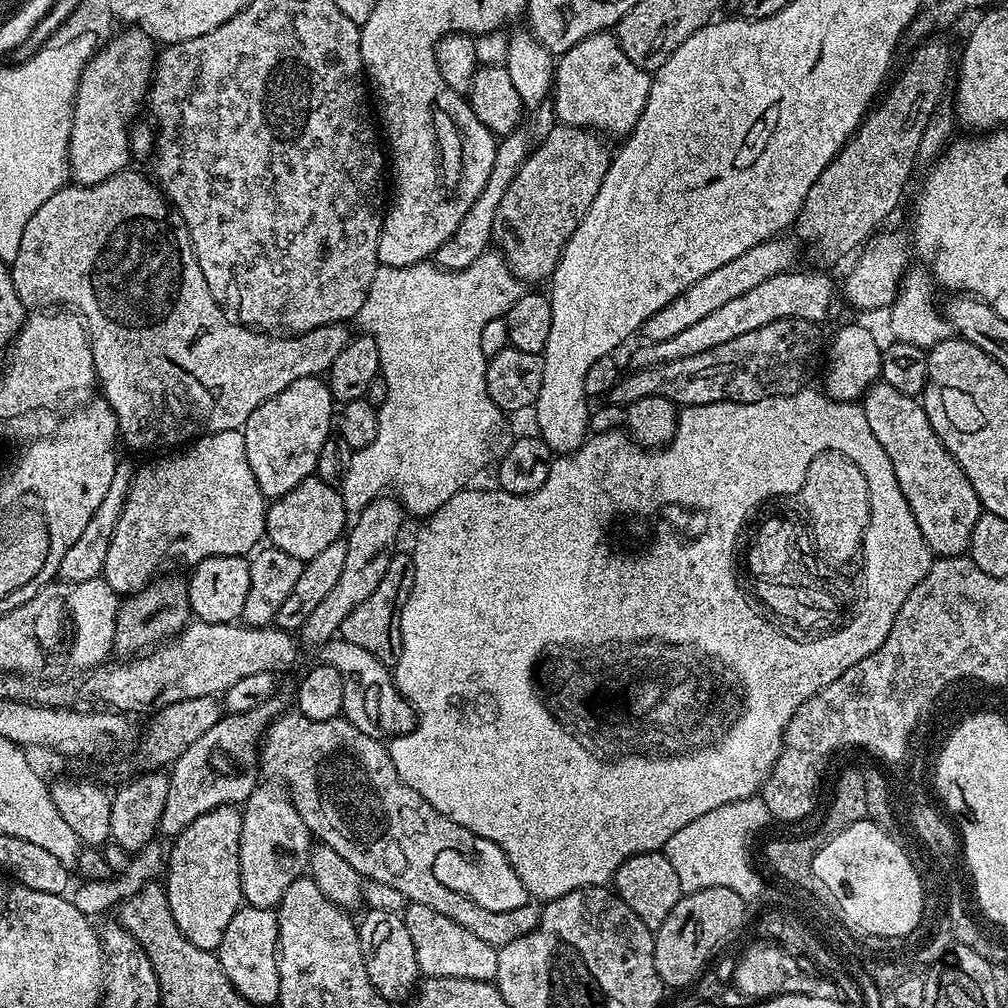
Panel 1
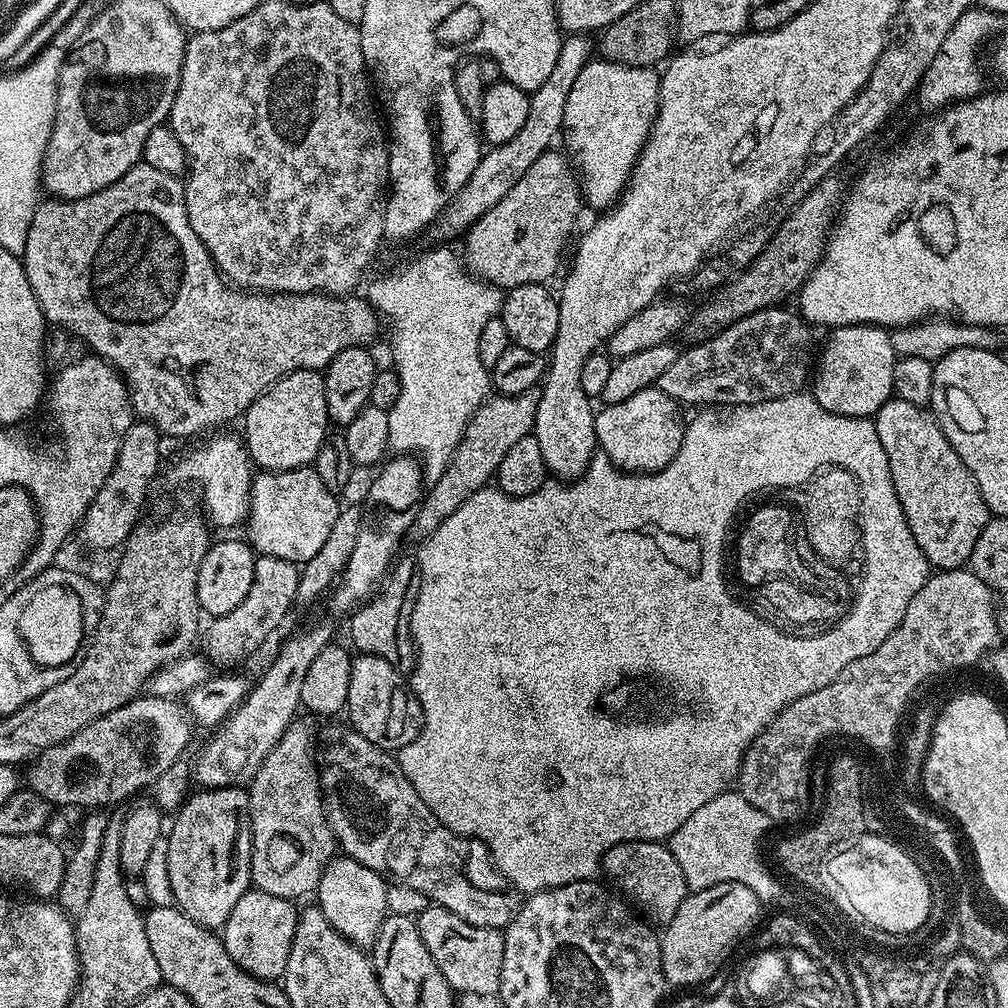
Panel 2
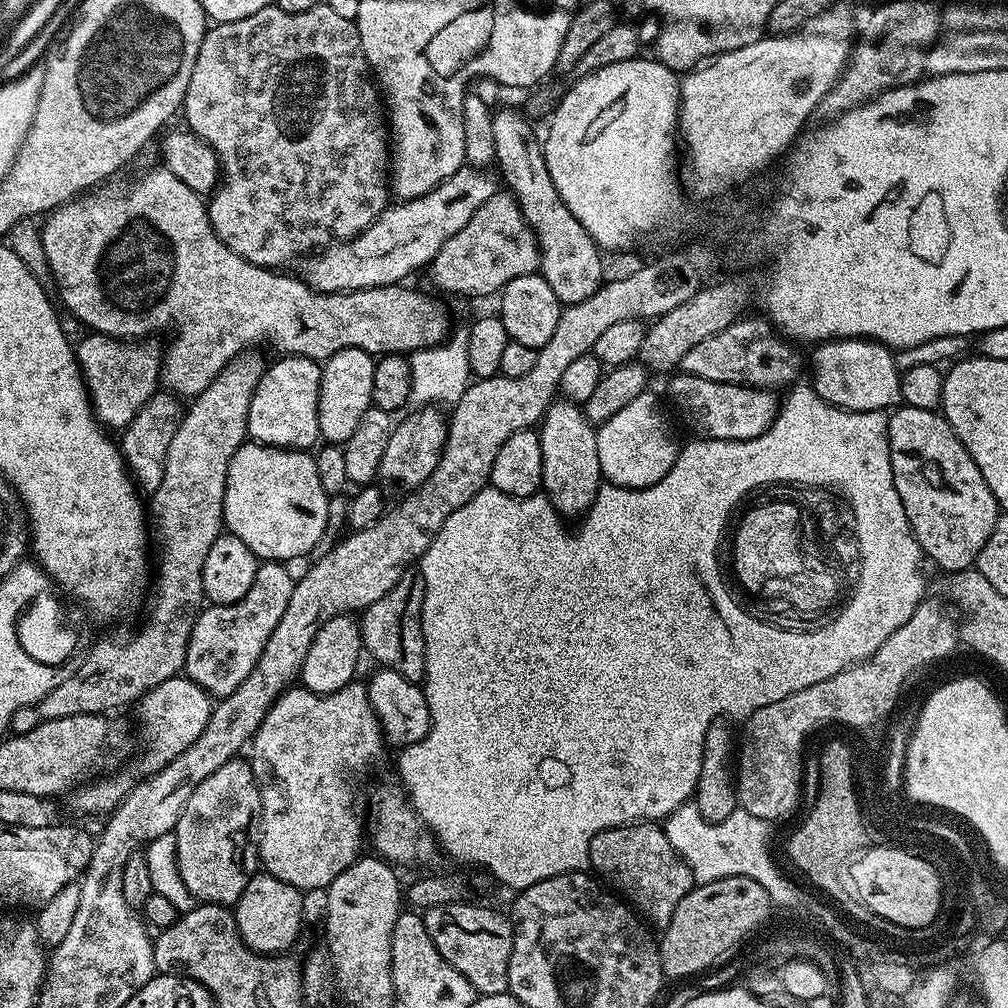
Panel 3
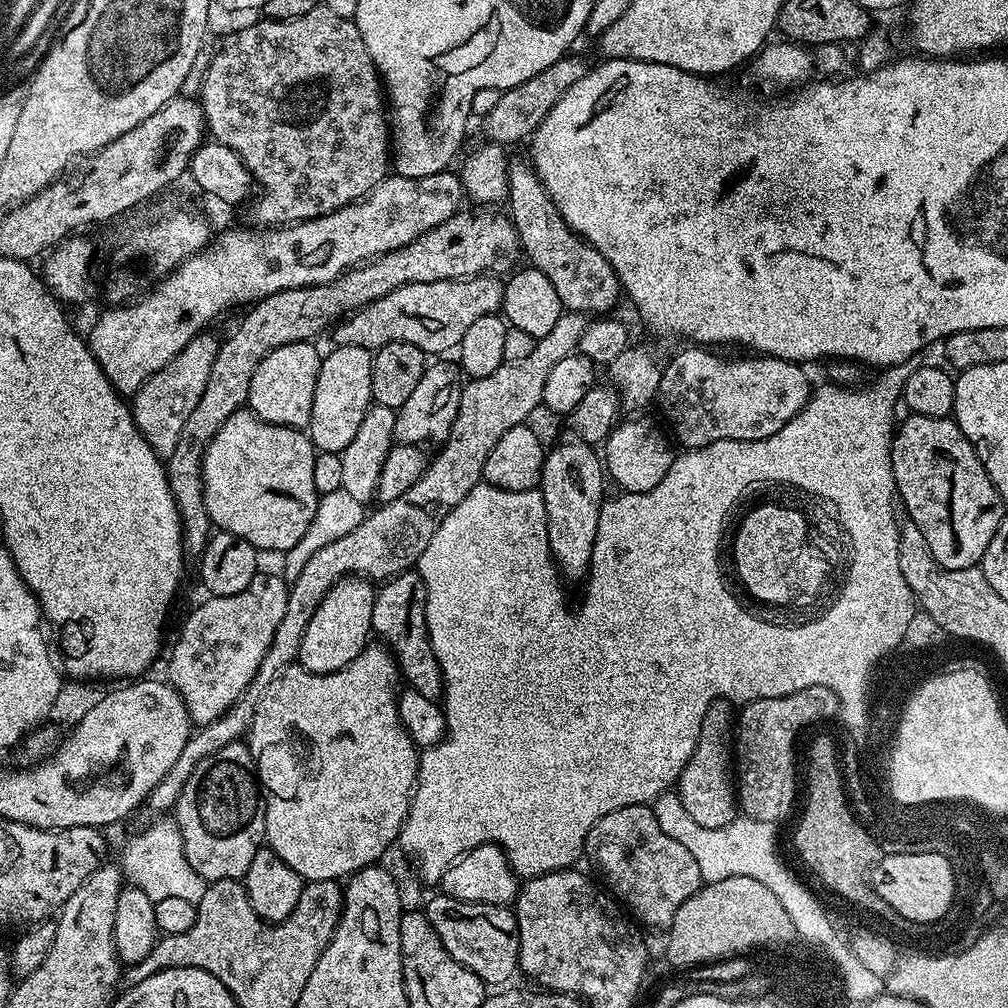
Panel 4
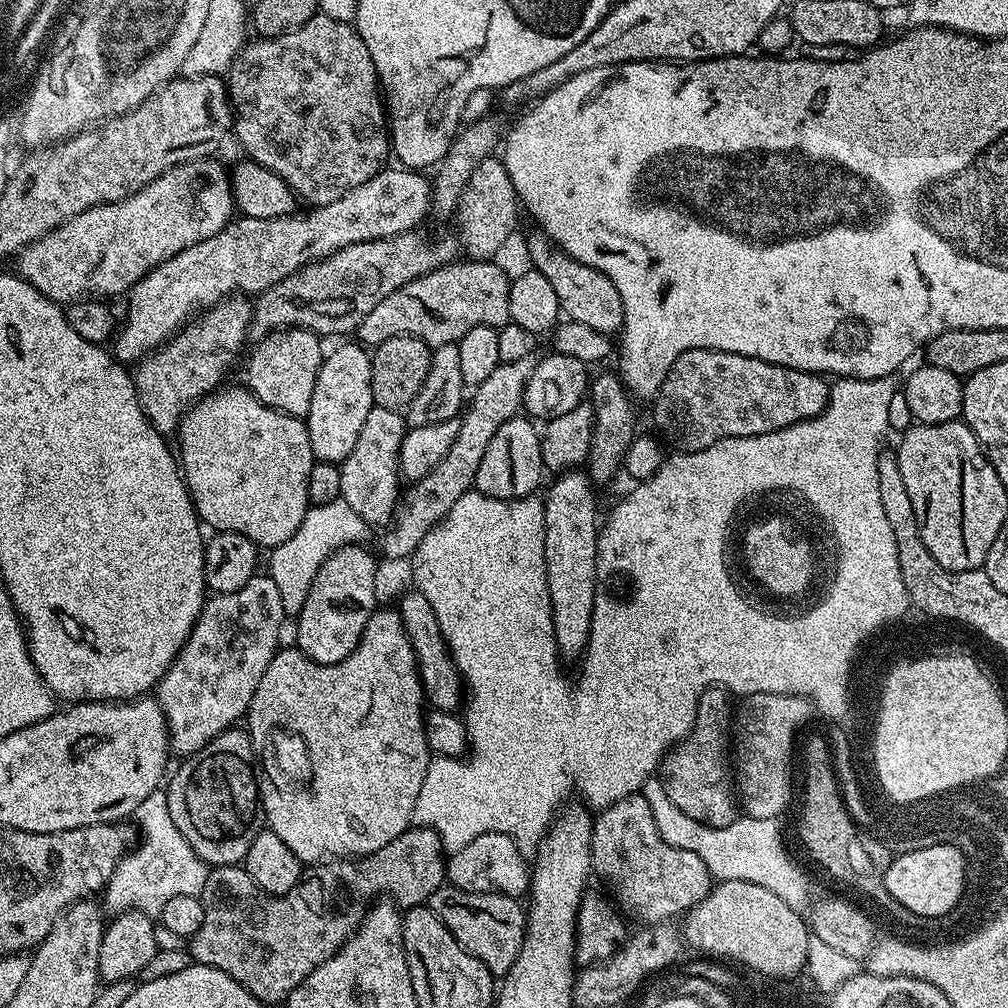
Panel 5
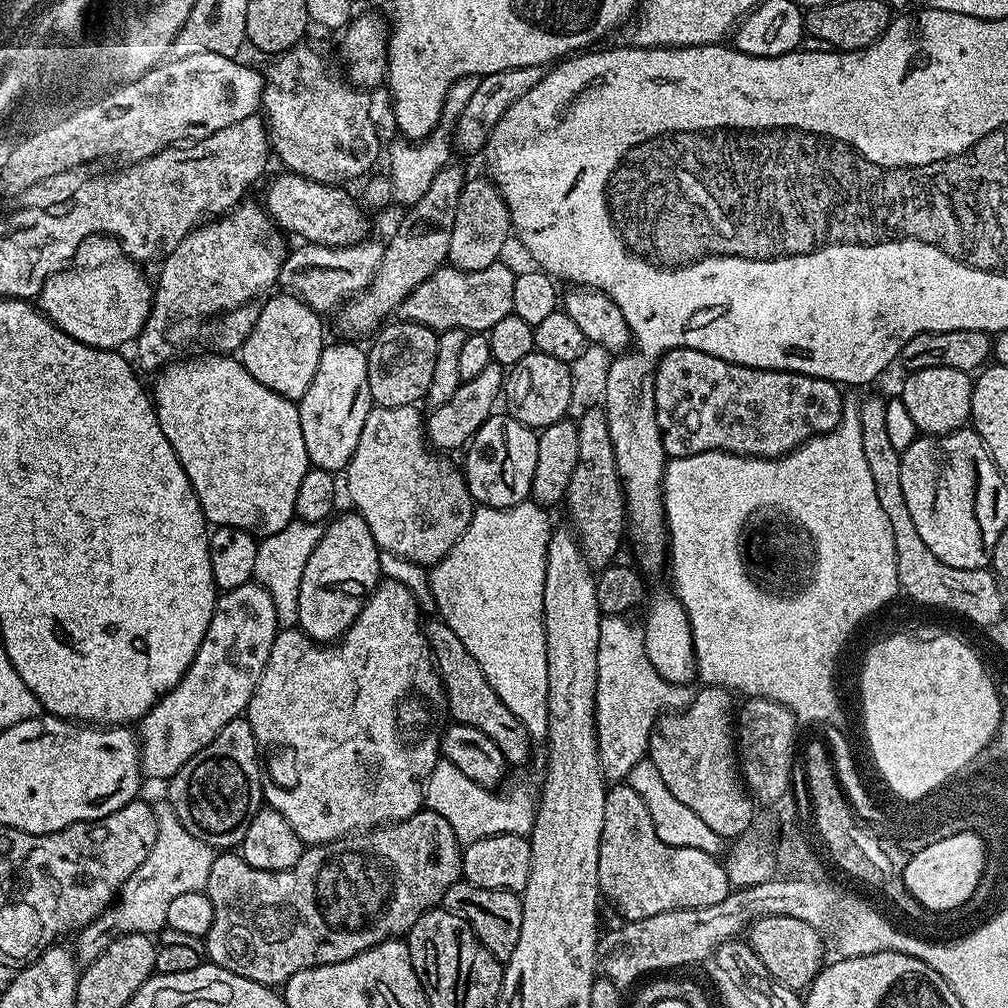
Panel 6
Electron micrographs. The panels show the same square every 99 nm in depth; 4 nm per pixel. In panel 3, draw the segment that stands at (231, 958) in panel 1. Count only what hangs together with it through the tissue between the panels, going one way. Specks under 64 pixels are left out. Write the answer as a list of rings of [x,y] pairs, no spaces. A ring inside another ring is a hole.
[[[260,870],[249,875],[246,890],[242,890],[239,900],[234,905],[236,929],[242,942],[251,952],[262,956],[284,954],[300,936],[300,923],[304,920],[304,900],[301,889],[290,886],[269,872]]]

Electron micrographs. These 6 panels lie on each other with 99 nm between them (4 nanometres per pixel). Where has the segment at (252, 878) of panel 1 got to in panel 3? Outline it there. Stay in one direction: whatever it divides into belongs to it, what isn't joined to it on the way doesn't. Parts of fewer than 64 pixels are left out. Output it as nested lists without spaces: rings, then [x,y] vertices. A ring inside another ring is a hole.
[[[353,682],[346,685],[342,690],[331,692],[325,696],[320,696],[316,692],[311,692],[303,686],[292,686],[281,694],[281,696],[272,703],[262,726],[256,735],[250,741],[250,763],[252,772],[258,778],[268,776],[268,781],[260,784],[260,815],[258,817],[258,832],[260,828],[260,860],[263,871],[269,872],[274,878],[286,882],[290,886],[307,890],[307,888],[327,889],[329,884],[342,874],[355,860],[360,859],[362,849],[360,849],[360,836],[362,840],[362,820],[356,817],[356,812],[352,809],[352,792],[348,789],[348,784],[344,779],[347,778],[348,772],[360,772],[367,764],[372,764],[386,749],[384,733],[380,731],[378,718],[372,713],[372,707],[368,701],[368,690],[363,683]]]

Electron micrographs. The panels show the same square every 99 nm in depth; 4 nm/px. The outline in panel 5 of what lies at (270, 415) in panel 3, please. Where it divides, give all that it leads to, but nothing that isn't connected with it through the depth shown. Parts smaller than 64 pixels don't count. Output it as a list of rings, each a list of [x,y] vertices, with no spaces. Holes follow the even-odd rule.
[[[294,327],[269,332],[255,345],[256,349],[248,360],[248,391],[254,393],[266,406],[285,412],[287,416],[307,417],[322,359],[320,344],[321,337],[307,328]]]

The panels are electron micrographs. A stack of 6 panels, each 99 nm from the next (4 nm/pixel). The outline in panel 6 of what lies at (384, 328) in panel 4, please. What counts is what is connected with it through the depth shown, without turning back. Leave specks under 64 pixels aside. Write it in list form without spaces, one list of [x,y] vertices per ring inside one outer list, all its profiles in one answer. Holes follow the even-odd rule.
[[[497,262],[486,266],[486,270],[458,270],[451,266],[439,268],[422,286],[418,286],[400,303],[398,309],[399,319],[409,320],[415,324],[424,324],[427,328],[434,329],[437,334],[446,330],[462,330],[469,334],[487,334],[497,324],[502,322],[502,318],[513,315],[512,307],[514,306],[514,282],[517,273],[511,272],[504,265],[504,262]]]

